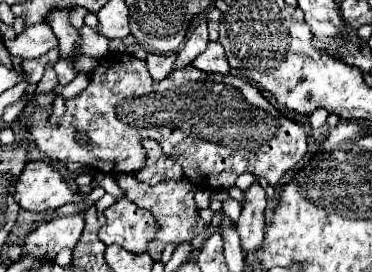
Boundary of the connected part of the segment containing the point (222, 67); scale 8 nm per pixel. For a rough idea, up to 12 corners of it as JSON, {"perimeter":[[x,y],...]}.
{"perimeter":[[209,42],[209,48],[193,66],[201,72],[229,74],[231,66],[223,46]]}

